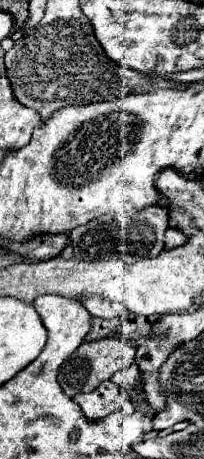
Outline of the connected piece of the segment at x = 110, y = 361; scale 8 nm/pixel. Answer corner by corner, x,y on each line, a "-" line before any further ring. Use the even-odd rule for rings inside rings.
110,335
100,341
82,343
72,353
72,357
68,361
64,361
62,367
58,369
58,383
60,383
62,391
68,393
68,397
74,397
76,393
88,393
88,391
96,389
102,381
110,379
114,371
126,369
134,361
134,353
136,353
136,349
126,341
126,337
120,337
120,335

